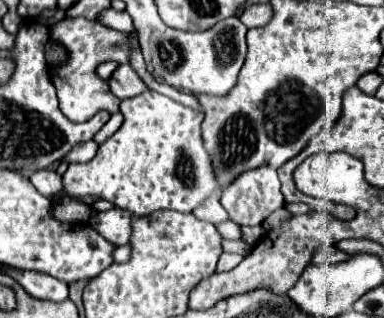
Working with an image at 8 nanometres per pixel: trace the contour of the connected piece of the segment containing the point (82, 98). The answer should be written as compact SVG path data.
M65 17L63 21L49 27L49 39L63 45L67 51L67 59L61 65L49 67L51 83L57 89L59 109L69 121L81 123L91 119L97 111L119 111L119 99L111 93L107 81L99 79L95 69L99 63L109 59L129 59L133 45L139 45L139 35L133 31L131 35L123 31L109 29L97 21L89 21L85 17Z

